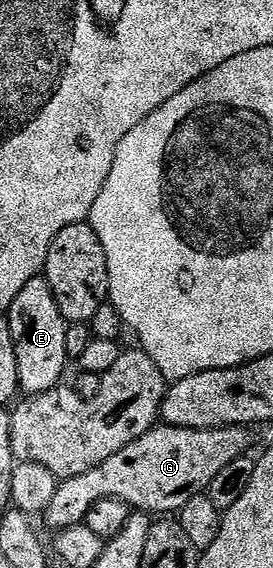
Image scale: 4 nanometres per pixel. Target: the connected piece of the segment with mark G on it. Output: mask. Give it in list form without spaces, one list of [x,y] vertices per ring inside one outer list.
[[[165,424],[155,425],[153,430],[140,436],[132,444],[128,444],[128,448],[120,448],[116,456],[108,456],[108,460],[104,460],[102,466],[94,466],[80,476],[61,479],[56,488],[56,496],[52,496],[52,504],[48,504],[44,521],[54,532],[81,526],[85,523],[89,509],[98,501],[106,499],[122,501],[135,511],[145,512],[151,516],[173,515],[181,510],[184,504],[188,504],[188,500],[209,491],[216,476],[232,461],[247,453],[246,449],[250,446],[250,433],[249,429],[241,426],[225,426],[219,430],[189,430]]]

